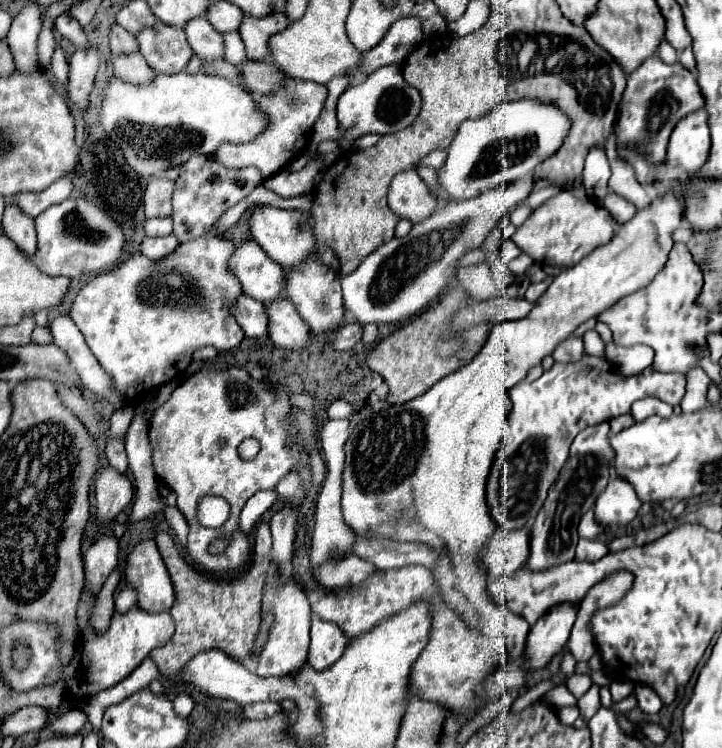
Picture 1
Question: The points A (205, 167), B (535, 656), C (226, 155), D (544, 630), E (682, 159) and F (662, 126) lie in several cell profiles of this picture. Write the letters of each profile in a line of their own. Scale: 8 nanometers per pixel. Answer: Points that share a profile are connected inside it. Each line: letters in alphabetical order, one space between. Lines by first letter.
A
B D
C
E
F

